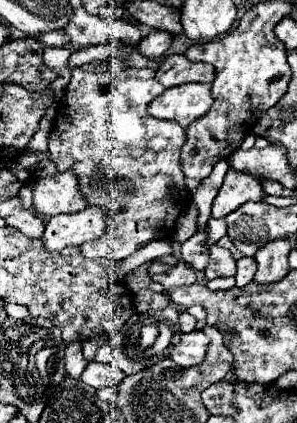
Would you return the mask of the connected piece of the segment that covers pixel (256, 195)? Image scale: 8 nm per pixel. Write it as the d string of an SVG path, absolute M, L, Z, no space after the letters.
M231 168L225 174L223 186L219 188L219 194L213 202L211 216L223 218L229 212L233 212L233 208L239 208L245 202L263 202L265 196L267 194L263 190L263 180L261 178Z

